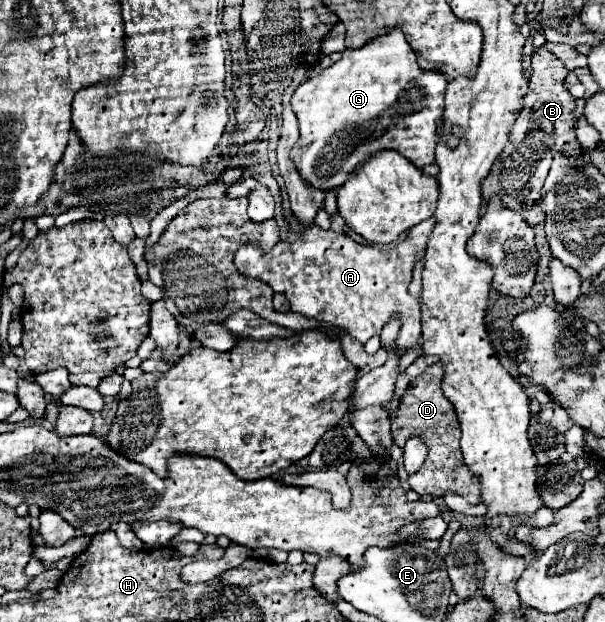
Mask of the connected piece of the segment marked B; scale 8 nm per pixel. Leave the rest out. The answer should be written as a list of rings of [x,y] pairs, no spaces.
[[[540,47],[532,55],[532,77],[528,81],[524,107],[516,117],[502,155],[496,159],[488,177],[482,181],[484,203],[488,203],[492,197],[498,197],[502,199],[504,207],[522,211],[524,205],[534,205],[542,199],[540,189],[544,187],[544,179],[556,153],[580,159],[582,147],[574,131],[574,125],[578,121],[578,117],[574,115],[576,99],[564,87],[566,75],[568,69],[564,67],[564,63],[546,47]]]

